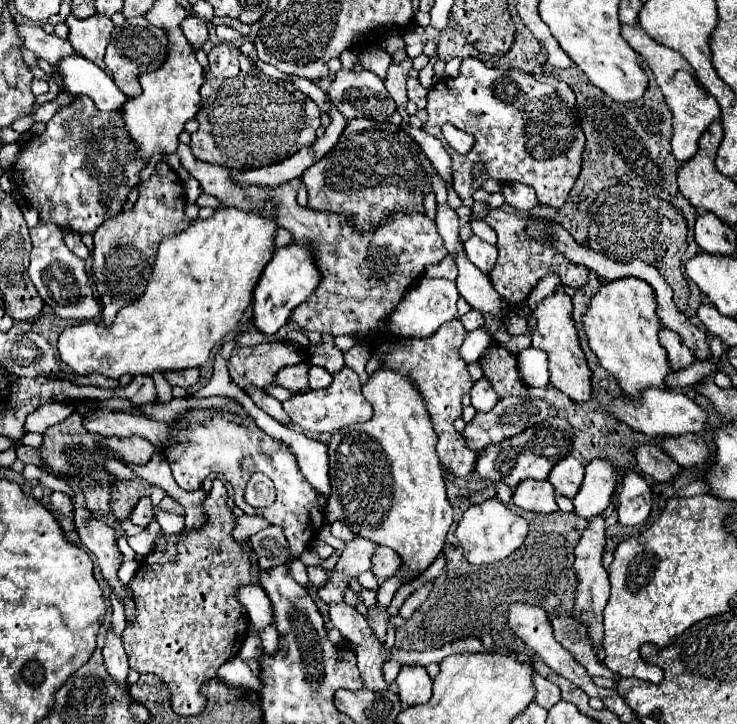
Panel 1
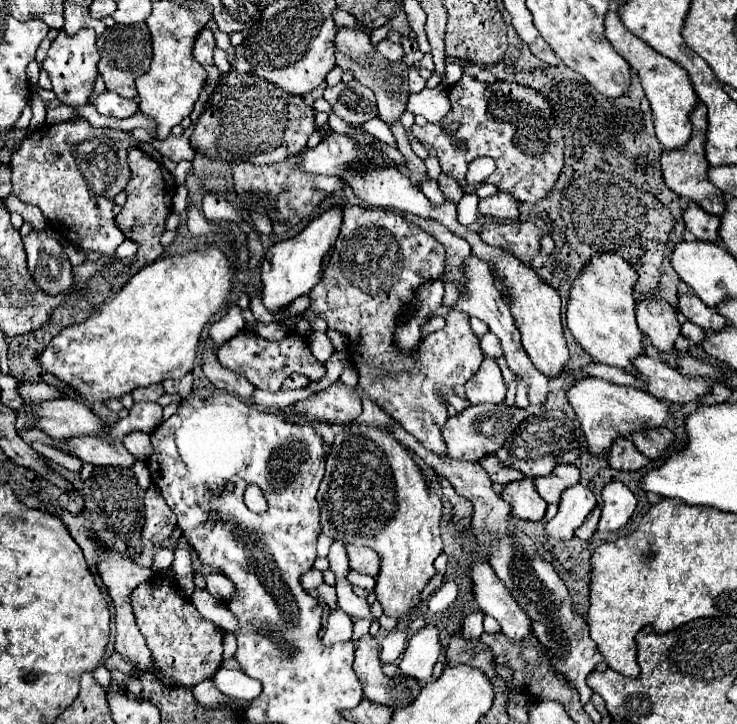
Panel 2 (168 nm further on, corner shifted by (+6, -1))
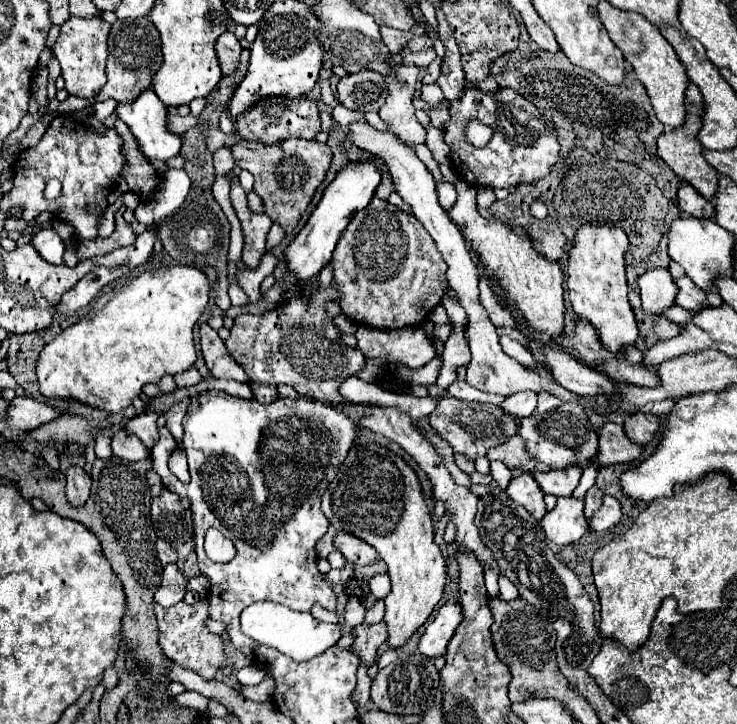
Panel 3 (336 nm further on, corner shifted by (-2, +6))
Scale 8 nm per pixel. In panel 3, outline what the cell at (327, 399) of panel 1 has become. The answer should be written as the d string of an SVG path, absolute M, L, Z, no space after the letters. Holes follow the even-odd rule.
M374 197L372 203L362 209L344 229L332 257L334 281L340 285L340 307L346 317L358 325L374 329L402 329L408 325L420 325L426 321L428 311L432 311L440 299L450 291L446 281L446 261L442 259L430 233L412 213L406 213L388 201Z

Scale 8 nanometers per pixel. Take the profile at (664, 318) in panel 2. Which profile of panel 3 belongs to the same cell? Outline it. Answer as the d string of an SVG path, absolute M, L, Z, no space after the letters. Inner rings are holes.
M654 267L638 277L642 307L650 315L660 315L662 309L674 305L676 285L670 277L670 271L664 267Z

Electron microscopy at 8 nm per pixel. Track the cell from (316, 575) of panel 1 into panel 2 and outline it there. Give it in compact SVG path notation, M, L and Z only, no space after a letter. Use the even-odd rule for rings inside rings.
M322 582L322 584L316 588L316 592L318 592L318 596L320 596L330 608L334 608L334 604L336 604L336 590L334 590L334 586Z

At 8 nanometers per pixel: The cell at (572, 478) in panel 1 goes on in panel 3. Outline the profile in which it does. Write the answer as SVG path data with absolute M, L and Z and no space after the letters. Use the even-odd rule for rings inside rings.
M570 465L548 473L532 473L532 477L540 485L542 493L550 493L556 497L570 497L582 477L582 469L578 465Z

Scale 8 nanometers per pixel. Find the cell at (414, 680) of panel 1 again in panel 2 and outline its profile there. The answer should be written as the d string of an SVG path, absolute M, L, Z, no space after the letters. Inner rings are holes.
M426 626L410 638L398 668L404 676L410 676L424 686L432 680L432 666L436 664L440 652L436 626Z

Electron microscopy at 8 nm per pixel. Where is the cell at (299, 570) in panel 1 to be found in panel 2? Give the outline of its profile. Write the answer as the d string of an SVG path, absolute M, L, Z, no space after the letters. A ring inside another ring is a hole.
M312 568L312 570L304 572L304 576L300 576L300 584L304 586L304 590L306 590L306 592L314 590L316 586L320 586L320 584L322 584L322 572L320 572L320 570L316 570L316 568Z

